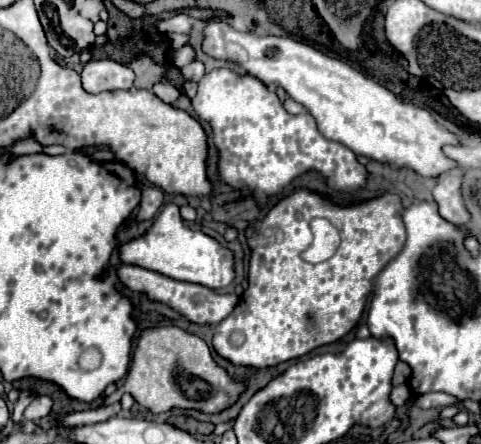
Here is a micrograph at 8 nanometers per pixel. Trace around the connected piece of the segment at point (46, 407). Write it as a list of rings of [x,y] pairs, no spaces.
[[[37,396],[23,412],[23,418],[29,422],[35,422],[39,418],[45,418],[51,412],[51,398],[49,396]]]

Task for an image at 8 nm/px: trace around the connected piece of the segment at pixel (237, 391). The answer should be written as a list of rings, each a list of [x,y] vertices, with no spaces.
[[[165,326],[141,332],[123,390],[151,412],[167,412],[177,408],[219,414],[239,402],[241,394],[247,390],[247,384],[229,376],[229,372],[215,362],[205,340],[177,326]]]

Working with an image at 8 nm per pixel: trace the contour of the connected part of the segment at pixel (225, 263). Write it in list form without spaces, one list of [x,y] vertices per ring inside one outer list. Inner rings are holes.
[[[167,204],[163,212],[157,216],[157,220],[153,222],[153,226],[141,238],[123,244],[119,252],[125,264],[135,264],[147,270],[155,270],[175,280],[203,284],[213,290],[225,288],[227,284],[233,282],[233,276],[235,276],[233,254],[227,248],[223,248],[217,240],[209,238],[207,234],[187,228],[181,222],[177,204]]]

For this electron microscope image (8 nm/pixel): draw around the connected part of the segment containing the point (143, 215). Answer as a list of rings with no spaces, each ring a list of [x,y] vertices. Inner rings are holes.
[[[141,185],[141,210],[139,210],[139,220],[149,220],[157,214],[159,206],[163,204],[163,190],[161,188],[149,188]]]

